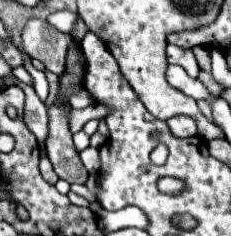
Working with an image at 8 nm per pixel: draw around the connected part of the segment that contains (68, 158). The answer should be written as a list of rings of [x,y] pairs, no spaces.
[[[58,104],[48,110],[50,114],[50,134],[46,140],[48,158],[58,174],[58,178],[70,184],[86,184],[88,170],[84,168],[80,154],[74,148],[72,134],[68,128],[68,112],[64,112]]]

